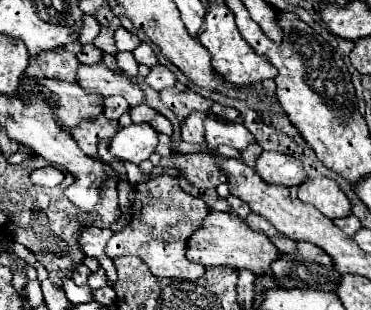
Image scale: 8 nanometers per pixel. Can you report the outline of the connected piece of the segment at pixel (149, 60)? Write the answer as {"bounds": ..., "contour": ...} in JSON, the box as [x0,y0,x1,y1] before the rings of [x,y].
{"bounds":[132,43,158,67],"contour":[[[140,43],[140,45],[132,51],[132,55],[134,55],[134,59],[136,59],[138,63],[148,65],[148,67],[154,67],[154,65],[158,63],[158,59],[156,59],[156,55],[154,55],[154,51],[152,51],[152,47],[150,47],[148,43]]]}

